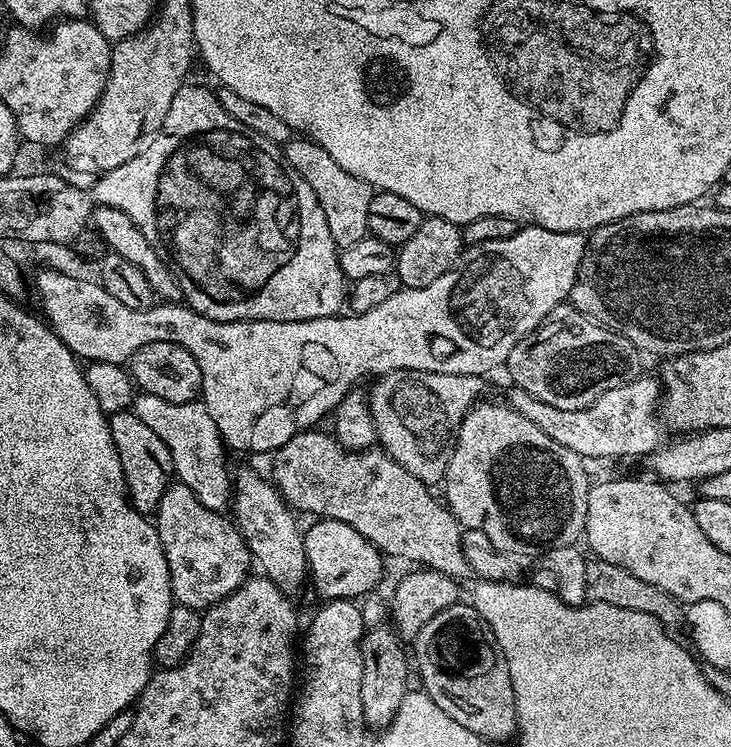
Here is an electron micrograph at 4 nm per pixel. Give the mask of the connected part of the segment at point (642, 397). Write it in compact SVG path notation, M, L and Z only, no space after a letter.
M643 376L614 390L606 390L606 394L582 410L558 410L558 406L550 406L550 402L542 402L519 390L513 391L510 403L517 412L530 418L538 430L550 434L558 446L566 446L566 450L574 450L574 454L589 461L612 460L615 456L644 458L662 444L660 424L656 421L656 403L661 403L662 388L657 381L655 384L650 377Z

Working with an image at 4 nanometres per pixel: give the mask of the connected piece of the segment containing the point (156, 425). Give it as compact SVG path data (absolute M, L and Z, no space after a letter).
M141 391L135 397L134 411L138 418L142 418L142 422L146 422L146 426L150 426L150 430L154 430L154 434L158 434L158 438L162 438L162 442L166 442L166 450L170 450L175 479L179 483L185 484L194 494L194 498L198 498L198 502L202 502L202 506L223 513L230 504L233 477L230 475L230 468L228 472L228 460L224 457L224 452L226 453L224 439L220 436L214 418L210 418L210 410L206 410L206 406L199 399L179 404Z

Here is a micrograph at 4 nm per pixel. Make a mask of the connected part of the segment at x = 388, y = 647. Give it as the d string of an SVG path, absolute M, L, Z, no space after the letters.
M369 627L364 633L360 649L364 657L362 658L362 714L364 715L365 725L369 729L383 730L388 727L388 723L394 718L402 698L410 691L408 684L408 668L410 672L410 660L404 657L405 645L402 643L395 627L372 628Z

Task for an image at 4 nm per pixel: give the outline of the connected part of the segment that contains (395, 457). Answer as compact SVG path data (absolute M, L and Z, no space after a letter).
M394 370L379 377L368 392L368 405L374 418L376 439L379 447L398 466L406 466L414 478L429 486L443 481L448 463L452 457L452 447L456 445L456 434L466 414L481 399L485 381L479 376L459 376L458 374L434 374L426 370Z

